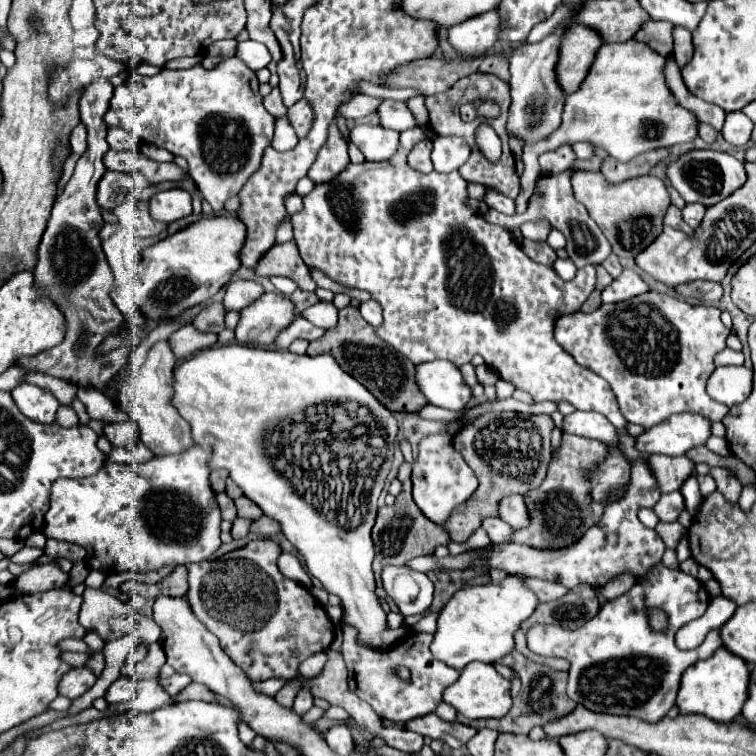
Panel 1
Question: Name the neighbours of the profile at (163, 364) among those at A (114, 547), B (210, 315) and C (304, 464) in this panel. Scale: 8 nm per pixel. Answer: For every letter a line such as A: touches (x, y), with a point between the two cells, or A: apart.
A: touches (180, 452)
B: apart
C: touches (178, 408)

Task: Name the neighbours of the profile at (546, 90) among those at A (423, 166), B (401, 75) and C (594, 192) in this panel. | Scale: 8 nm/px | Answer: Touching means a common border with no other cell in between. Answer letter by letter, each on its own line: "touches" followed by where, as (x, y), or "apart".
A: apart
B: touches (508, 68)
C: apart

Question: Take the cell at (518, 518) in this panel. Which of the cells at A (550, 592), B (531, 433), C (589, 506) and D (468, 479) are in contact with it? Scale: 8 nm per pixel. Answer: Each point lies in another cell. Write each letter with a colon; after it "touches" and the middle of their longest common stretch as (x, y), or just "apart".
A: apart
B: touches (506, 496)
C: touches (527, 514)
D: apart

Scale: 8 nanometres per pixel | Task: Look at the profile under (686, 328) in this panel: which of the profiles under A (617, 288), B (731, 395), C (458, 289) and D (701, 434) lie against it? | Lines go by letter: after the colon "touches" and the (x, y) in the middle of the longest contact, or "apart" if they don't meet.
A: touches (624, 300)
B: touches (711, 396)
C: touches (587, 367)
D: touches (679, 413)

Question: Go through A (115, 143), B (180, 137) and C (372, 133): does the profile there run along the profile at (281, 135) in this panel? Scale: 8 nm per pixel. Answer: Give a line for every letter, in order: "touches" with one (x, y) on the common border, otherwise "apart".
A: apart
B: touches (273, 133)
C: apart

